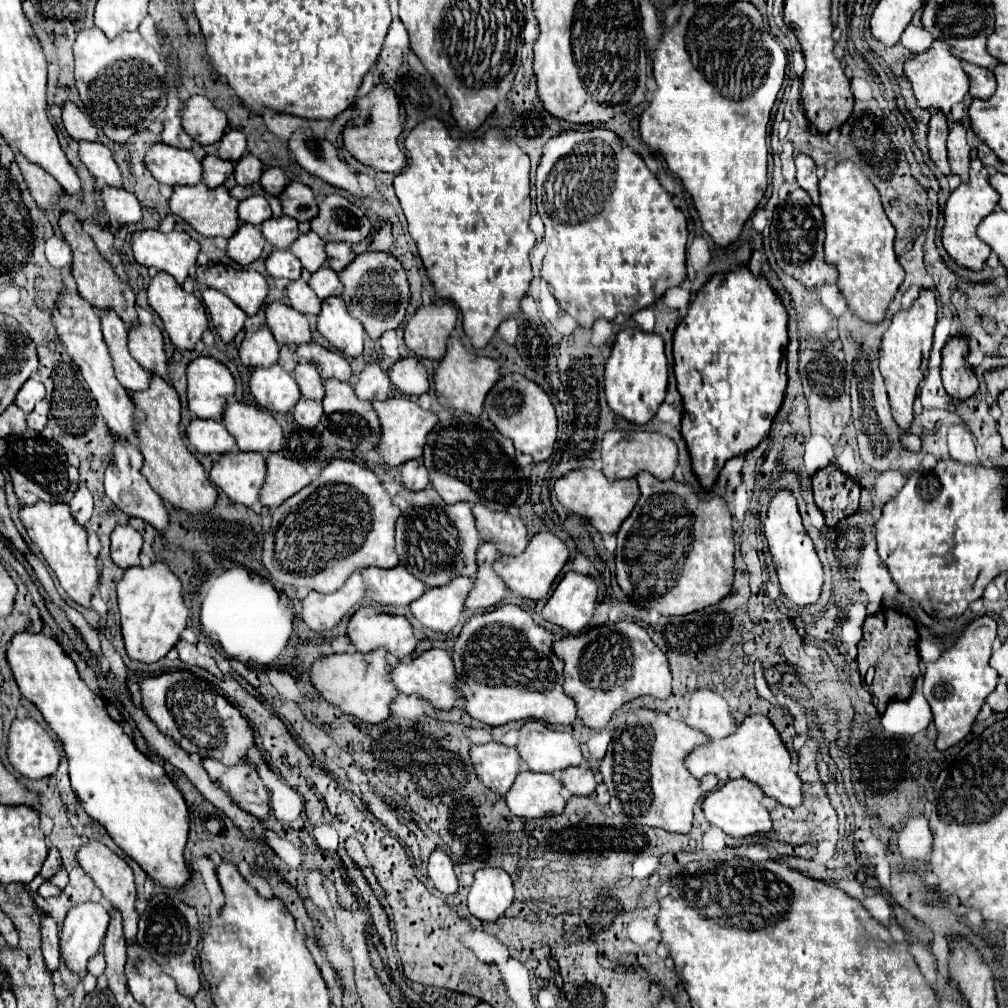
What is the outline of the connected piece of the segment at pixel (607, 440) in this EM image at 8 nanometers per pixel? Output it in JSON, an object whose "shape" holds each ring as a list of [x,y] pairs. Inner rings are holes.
{"shape":[[[612,430],[602,440],[602,462],[604,462],[602,472],[608,480],[636,478],[640,472],[650,472],[658,480],[670,480],[678,466],[678,450],[670,438],[666,438],[658,432]]]}

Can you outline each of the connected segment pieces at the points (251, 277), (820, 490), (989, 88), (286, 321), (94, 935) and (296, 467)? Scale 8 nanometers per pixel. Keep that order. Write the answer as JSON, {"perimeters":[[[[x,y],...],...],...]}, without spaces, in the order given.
{"perimeters":[[[[222,264],[198,266],[196,280],[202,288],[214,288],[224,292],[236,306],[240,306],[248,316],[256,314],[268,296],[268,282],[256,270],[232,268]]],[[[828,466],[812,478],[814,504],[822,510],[826,526],[834,528],[840,520],[852,516],[858,510],[860,486],[846,478],[836,466]]],[[[964,62],[964,68],[966,68],[966,74],[970,76],[970,96],[982,98],[982,100],[990,98],[996,90],[996,80],[994,80],[992,70],[980,68],[970,62]]],[[[274,300],[266,306],[266,326],[274,334],[280,346],[284,344],[308,344],[312,342],[310,326],[304,314],[296,312],[292,306],[284,304],[284,300]]],[[[86,902],[74,906],[60,930],[60,952],[68,970],[78,976],[88,972],[88,960],[98,954],[110,914],[104,906]]],[[[270,454],[266,458],[266,464],[268,472],[264,486],[260,488],[260,504],[270,510],[310,484],[306,470],[298,462],[284,458],[282,454]]]]}

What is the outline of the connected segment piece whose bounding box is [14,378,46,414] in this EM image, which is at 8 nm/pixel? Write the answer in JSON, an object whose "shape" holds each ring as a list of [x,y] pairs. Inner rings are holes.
{"shape":[[[30,378],[30,380],[26,380],[26,384],[18,390],[18,396],[14,398],[14,404],[20,406],[20,408],[28,414],[28,412],[34,410],[34,404],[44,398],[44,394],[46,394],[44,386],[42,386],[36,378]]]}

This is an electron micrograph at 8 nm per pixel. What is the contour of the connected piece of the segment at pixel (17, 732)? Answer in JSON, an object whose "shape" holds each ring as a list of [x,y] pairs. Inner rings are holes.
{"shape":[[[32,718],[12,722],[6,754],[10,766],[30,780],[54,774],[60,760],[54,738]]]}

